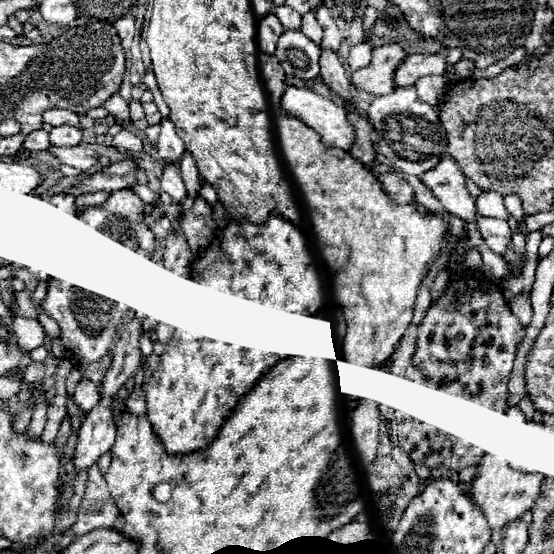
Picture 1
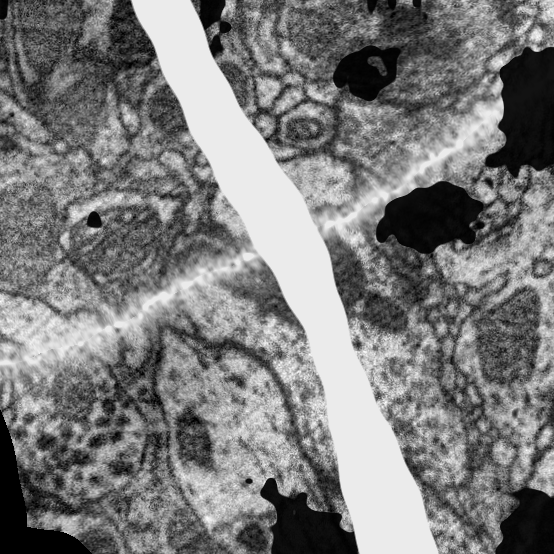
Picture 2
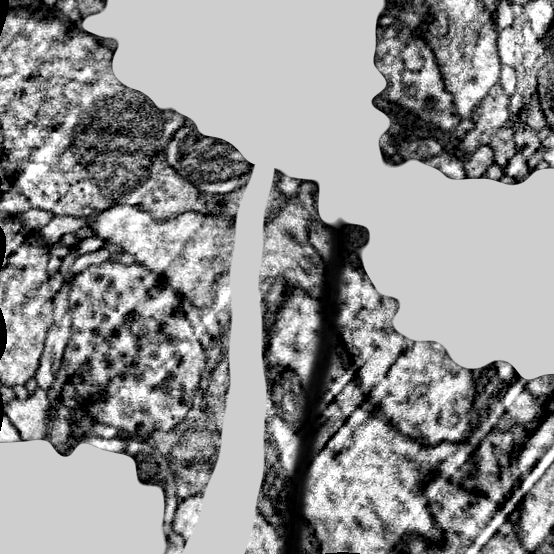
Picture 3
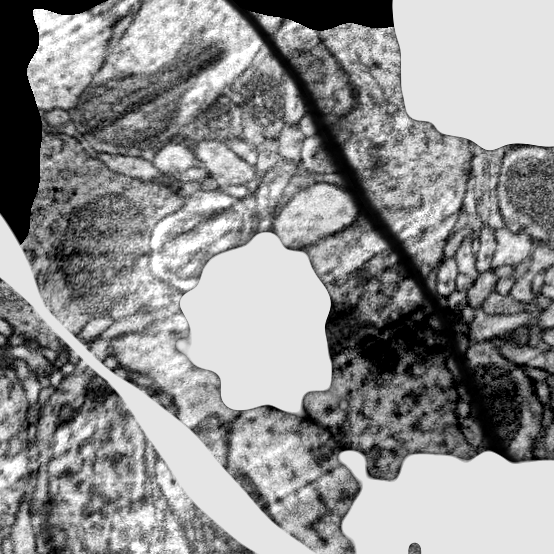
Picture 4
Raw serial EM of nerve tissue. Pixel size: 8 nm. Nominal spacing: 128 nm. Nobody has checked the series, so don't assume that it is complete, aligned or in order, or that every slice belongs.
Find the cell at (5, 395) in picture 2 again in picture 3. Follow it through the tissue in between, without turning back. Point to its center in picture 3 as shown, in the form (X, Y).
(102, 256)

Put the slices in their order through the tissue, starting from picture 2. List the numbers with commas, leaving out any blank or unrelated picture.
2, 3, 4, 1

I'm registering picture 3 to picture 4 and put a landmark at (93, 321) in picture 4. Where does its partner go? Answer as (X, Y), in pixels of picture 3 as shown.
(119, 202)

